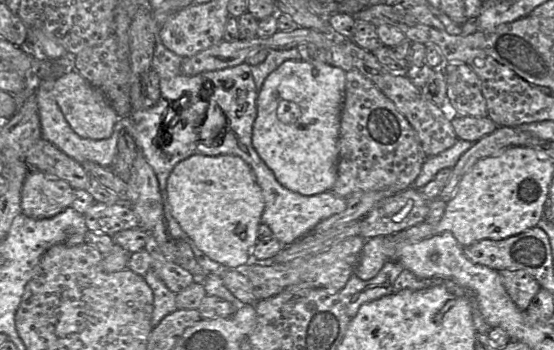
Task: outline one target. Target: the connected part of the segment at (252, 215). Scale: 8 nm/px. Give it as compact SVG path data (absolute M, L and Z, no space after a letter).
M193 155L180 161L170 173L166 184L167 199L173 218L177 221L181 229L193 240L195 245L211 260L221 264L223 270L234 269L247 265L251 259L251 250L258 242L258 227L261 223L261 216L264 211L264 200L260 186L251 167L239 156L236 155L218 155L205 156Z

